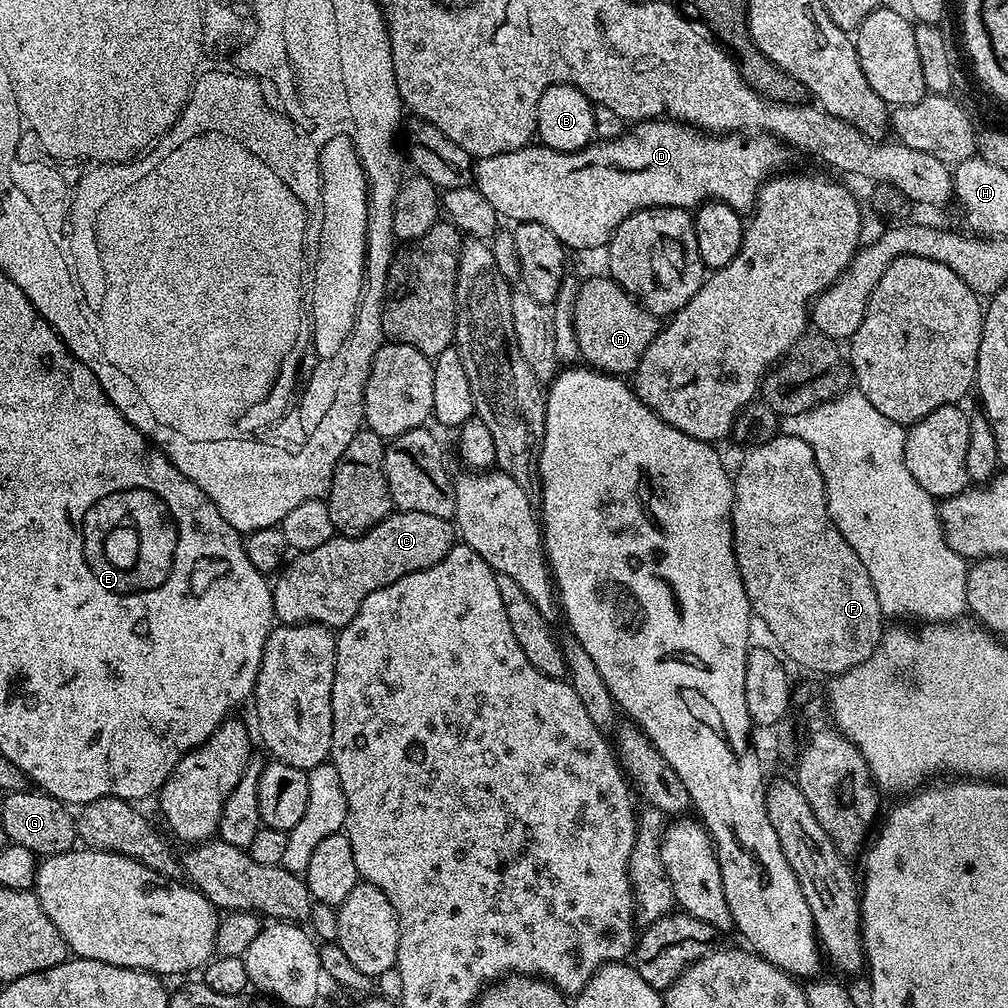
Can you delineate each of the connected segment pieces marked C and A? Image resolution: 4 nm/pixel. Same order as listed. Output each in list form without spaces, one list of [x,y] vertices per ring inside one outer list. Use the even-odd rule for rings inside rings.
[[[399,510],[360,536],[334,534],[314,550],[295,553],[275,577],[271,585],[275,619],[280,624],[322,624],[333,630],[345,628],[370,593],[390,586],[390,582],[398,582],[398,578],[406,574],[421,572],[442,562],[453,543],[452,520]]]
[[[607,275],[604,276],[592,276],[584,285],[581,283],[577,287],[576,301],[572,304],[572,325],[578,338],[583,363],[598,372],[624,378],[627,377],[627,372],[628,375],[635,373],[642,354],[646,354],[650,342],[654,342],[656,335],[662,331],[662,324],[653,312],[647,312],[640,301],[629,294],[621,284],[617,284]]]

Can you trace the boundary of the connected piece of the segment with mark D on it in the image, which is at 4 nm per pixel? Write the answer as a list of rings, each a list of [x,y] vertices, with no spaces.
[[[661,118],[659,120],[642,120],[636,123],[633,123],[631,127],[629,127],[621,136],[618,138],[614,138],[613,140],[602,140],[597,139],[595,142],[587,144],[585,148],[582,150],[578,150],[577,152],[559,152],[558,150],[554,150],[553,148],[546,148],[541,146],[539,143],[533,142],[528,145],[527,148],[519,148],[518,150],[510,150],[506,154],[494,154],[493,156],[481,156],[479,159],[475,161],[474,164],[474,187],[481,192],[482,196],[486,198],[487,202],[490,202],[490,205],[494,208],[500,218],[512,220],[511,222],[519,222],[525,224],[526,222],[538,222],[542,226],[546,226],[546,230],[550,230],[550,234],[554,234],[554,238],[558,238],[564,244],[565,249],[572,250],[572,248],[577,248],[578,251],[584,252],[587,248],[600,248],[603,249],[608,243],[612,240],[612,236],[618,230],[618,226],[622,223],[626,218],[630,218],[630,214],[634,214],[635,212],[640,212],[644,208],[682,208],[685,210],[695,209],[697,206],[701,204],[706,204],[710,200],[721,200],[723,204],[726,206],[730,206],[734,211],[739,212],[741,214],[747,213],[749,209],[755,205],[756,202],[756,193],[760,191],[760,187],[771,177],[777,175],[785,167],[784,163],[788,160],[788,152],[790,153],[789,145],[779,141],[775,136],[770,136],[767,134],[752,134],[752,135],[744,135],[744,134],[709,134],[707,132],[702,132],[698,128],[692,127],[691,124],[682,124],[679,120],[670,120],[667,118]]]

